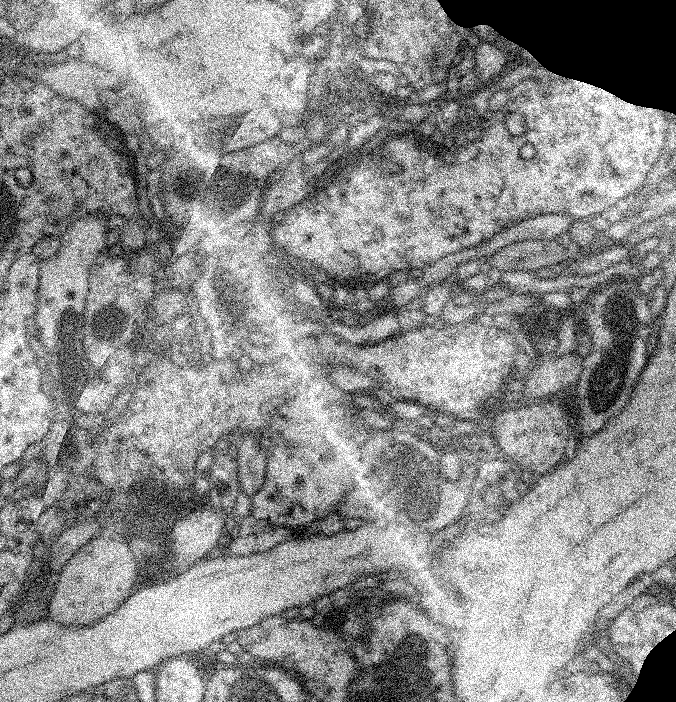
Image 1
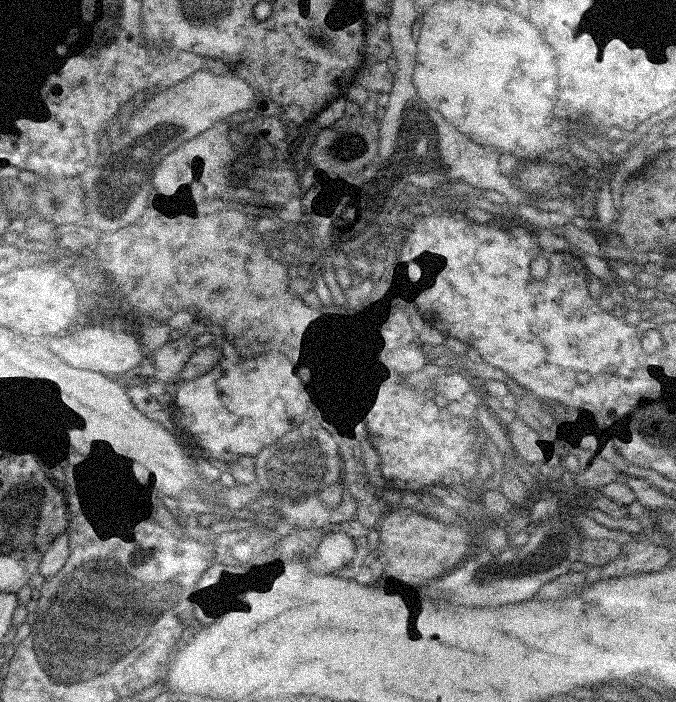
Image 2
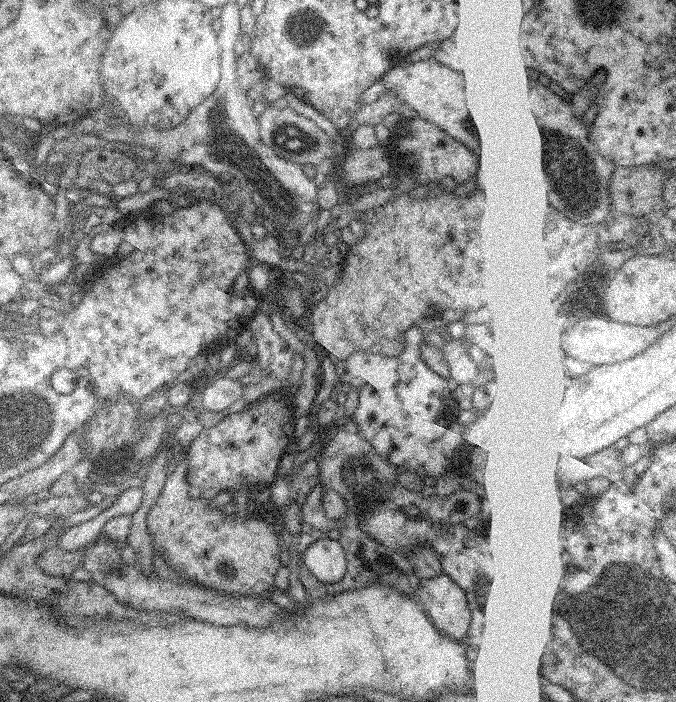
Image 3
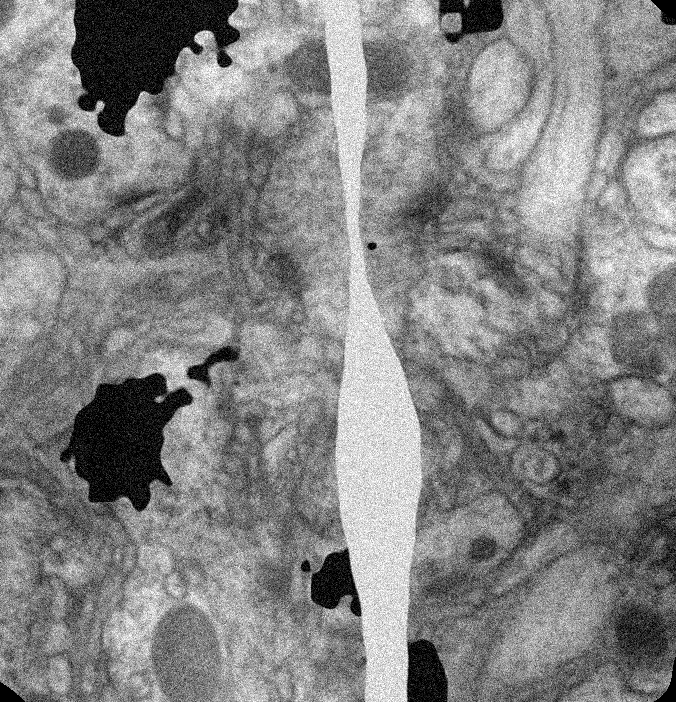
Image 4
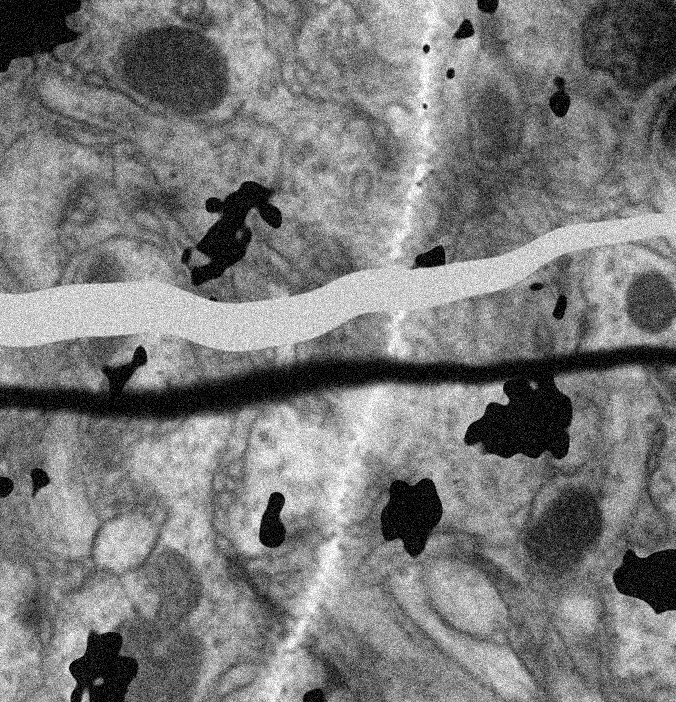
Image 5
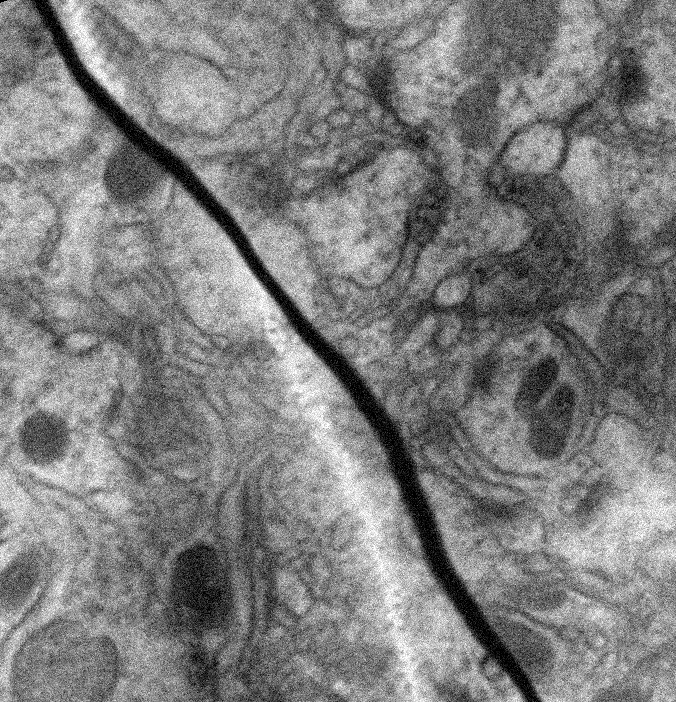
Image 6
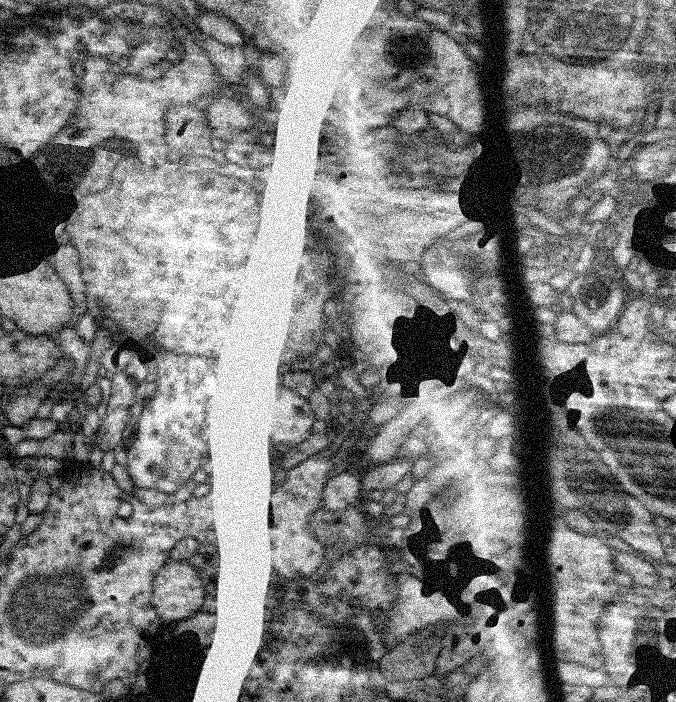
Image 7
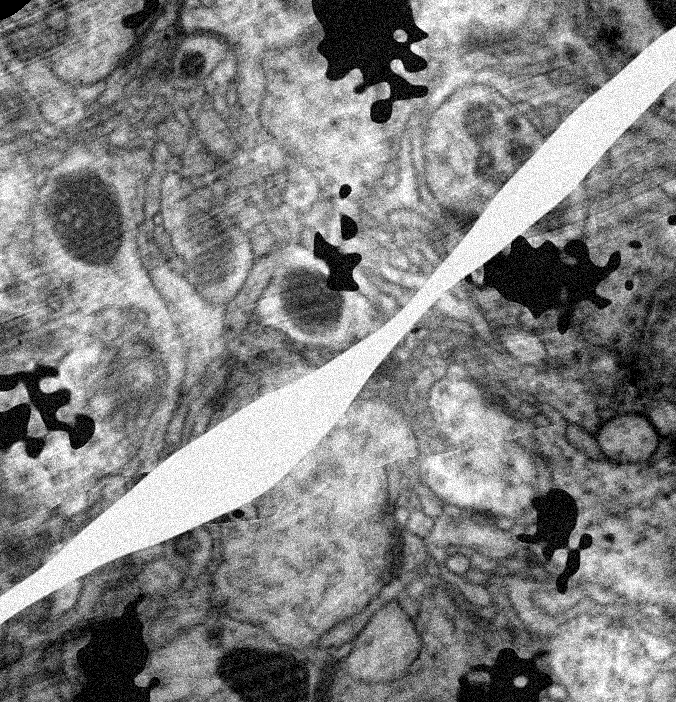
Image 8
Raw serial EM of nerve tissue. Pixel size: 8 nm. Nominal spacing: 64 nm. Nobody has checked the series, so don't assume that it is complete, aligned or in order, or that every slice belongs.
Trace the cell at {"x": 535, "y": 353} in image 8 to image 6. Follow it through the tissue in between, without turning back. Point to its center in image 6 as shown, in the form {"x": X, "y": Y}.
{"x": 454, "y": 290}

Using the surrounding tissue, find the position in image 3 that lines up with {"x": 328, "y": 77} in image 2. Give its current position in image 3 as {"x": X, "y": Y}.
{"x": 298, "y": 68}

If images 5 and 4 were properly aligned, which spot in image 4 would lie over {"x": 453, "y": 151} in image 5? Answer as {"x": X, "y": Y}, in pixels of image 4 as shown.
{"x": 86, "y": 380}

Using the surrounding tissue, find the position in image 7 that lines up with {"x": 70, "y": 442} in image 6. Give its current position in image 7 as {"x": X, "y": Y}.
{"x": 423, "y": 78}

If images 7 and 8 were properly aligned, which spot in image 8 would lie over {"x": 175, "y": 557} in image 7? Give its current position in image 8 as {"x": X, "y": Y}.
{"x": 593, "y": 446}

